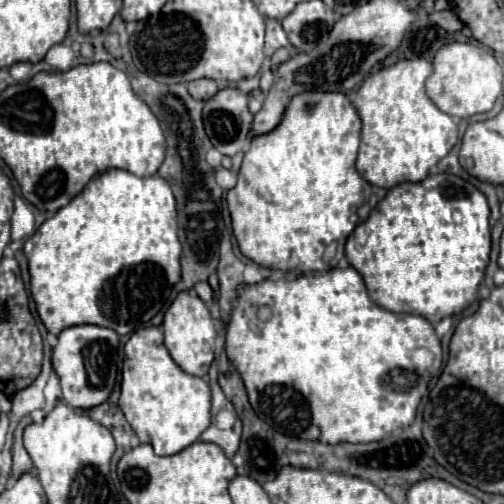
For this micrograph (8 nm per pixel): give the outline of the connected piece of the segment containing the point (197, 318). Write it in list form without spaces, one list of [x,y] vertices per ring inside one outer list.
[[[193,289],[181,291],[175,297],[175,301],[171,303],[171,307],[165,311],[163,333],[165,333],[165,347],[167,347],[169,355],[183,371],[187,371],[189,375],[197,375],[197,377],[207,375],[209,365],[213,363],[217,331],[215,331],[207,305],[197,297],[197,293]]]

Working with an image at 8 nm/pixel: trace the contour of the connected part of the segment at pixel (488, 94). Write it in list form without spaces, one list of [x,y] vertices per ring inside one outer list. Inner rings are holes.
[[[447,43],[433,59],[433,75],[427,79],[427,95],[445,113],[453,117],[471,117],[475,113],[485,113],[493,107],[501,95],[503,69],[497,63],[493,51],[481,43]]]

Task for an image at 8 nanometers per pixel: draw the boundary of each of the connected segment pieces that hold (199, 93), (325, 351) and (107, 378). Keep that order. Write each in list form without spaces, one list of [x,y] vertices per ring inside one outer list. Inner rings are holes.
[[[199,79],[199,81],[187,83],[187,89],[189,89],[191,97],[201,99],[201,101],[207,101],[207,99],[211,99],[211,97],[217,93],[219,85],[217,85],[217,81],[213,81],[213,79]]]
[[[335,267],[329,269],[327,273],[317,273],[317,275],[299,275],[295,279],[279,279],[279,281],[265,279],[261,283],[243,285],[243,291],[239,291],[239,297],[237,297],[237,307],[233,307],[233,311],[231,311],[231,321],[229,321],[229,327],[227,327],[225,351],[227,351],[229,363],[239,371],[239,375],[241,375],[241,379],[245,383],[247,395],[249,395],[249,403],[255,409],[255,413],[259,415],[259,419],[263,419],[269,425],[275,425],[279,431],[283,431],[289,437],[321,441],[321,443],[381,441],[383,435],[395,431],[397,427],[411,425],[413,419],[415,419],[417,405],[419,405],[421,397],[427,391],[429,381],[433,377],[439,377],[441,363],[443,363],[441,343],[439,343],[431,323],[425,317],[421,317],[421,315],[391,313],[391,311],[381,309],[379,305],[375,305],[369,299],[369,295],[367,295],[367,289],[363,285],[361,275],[353,267]],[[417,351],[427,351],[429,361],[427,363],[417,363],[417,359],[415,359]]]
[[[77,325],[59,333],[51,361],[67,405],[75,409],[93,409],[109,399],[117,381],[117,347],[119,335],[107,327]]]

